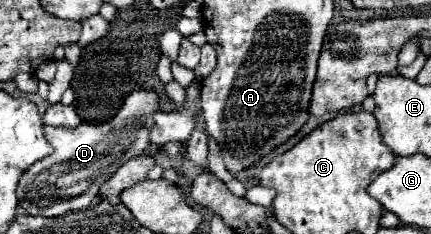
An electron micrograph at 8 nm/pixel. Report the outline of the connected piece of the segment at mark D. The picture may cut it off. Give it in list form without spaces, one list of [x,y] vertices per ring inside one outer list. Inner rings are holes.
[[[139,89],[127,97],[127,103],[119,109],[111,123],[89,125],[81,123],[77,131],[65,127],[45,125],[43,135],[53,147],[53,153],[31,165],[17,183],[19,209],[27,215],[59,217],[67,211],[81,211],[91,207],[101,185],[129,159],[143,155],[149,149],[147,127],[151,127],[151,115],[159,109],[159,99],[155,91]]]

